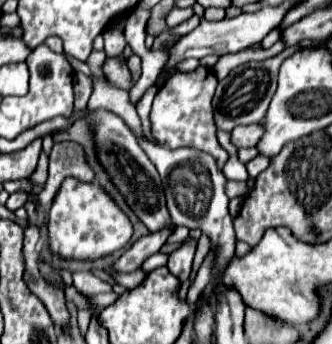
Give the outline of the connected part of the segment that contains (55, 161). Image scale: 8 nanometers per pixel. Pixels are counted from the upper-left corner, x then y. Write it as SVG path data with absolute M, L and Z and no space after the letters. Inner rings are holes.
M72 141L54 143L48 159L50 159L50 175L44 185L44 191L38 195L40 205L48 205L54 199L56 191L60 189L66 177L76 177L80 181L94 181L94 171L88 165L84 147L78 143Z

